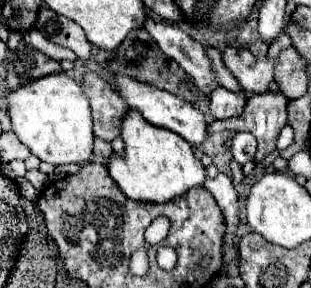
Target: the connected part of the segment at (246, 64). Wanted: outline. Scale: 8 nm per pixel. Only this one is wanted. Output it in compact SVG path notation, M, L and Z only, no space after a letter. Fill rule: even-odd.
M283 32L270 46L266 59L256 59L248 49L226 47L222 51L224 65L232 71L244 91L264 93L268 83L274 79L274 63L280 51L290 47L292 41L288 33Z

